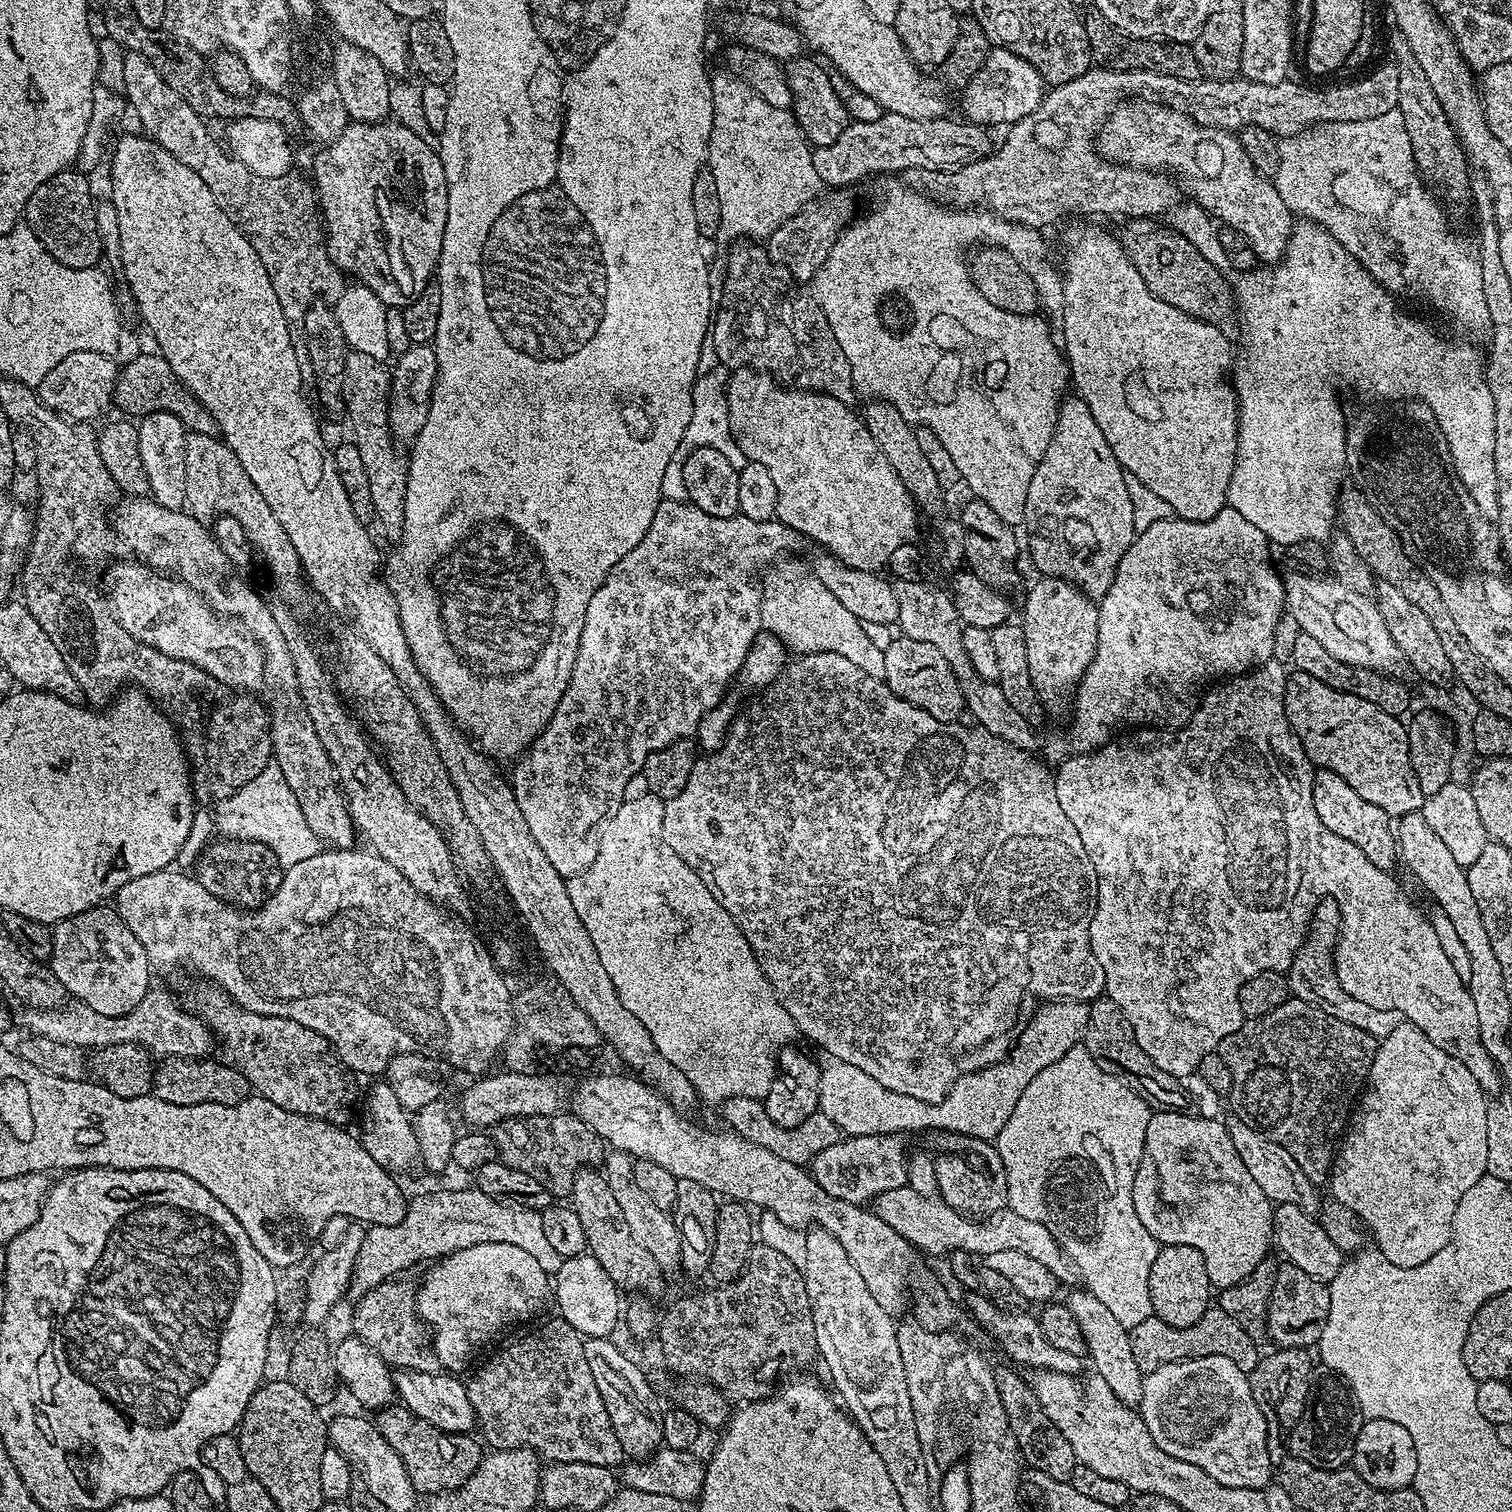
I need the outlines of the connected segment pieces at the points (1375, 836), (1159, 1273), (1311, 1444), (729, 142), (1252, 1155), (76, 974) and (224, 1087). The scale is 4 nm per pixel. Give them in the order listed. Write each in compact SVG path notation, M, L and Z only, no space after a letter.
M1316 768L1312 773L1312 797L1314 798L1314 811L1318 813L1318 819L1326 830L1334 830L1338 838L1346 838L1346 842L1354 842L1374 866L1378 866L1383 872L1392 872L1395 864L1398 864L1398 849L1396 833L1394 831L1393 817L1386 814L1379 806L1366 802L1366 798L1346 786L1334 770Z
M1163 1245L1154 1258L1154 1266L1150 1266L1148 1285L1152 1315L1166 1322L1166 1326L1194 1326L1194 1322L1206 1314L1214 1300L1214 1289L1206 1270L1206 1258L1202 1258L1194 1246Z
M1324 1374L1313 1383L1302 1418L1288 1436L1288 1451L1319 1468L1343 1468L1354 1454L1362 1417L1352 1389L1341 1377Z
M727 70L713 71L714 126L710 130L707 171L714 174L718 186L718 199L722 201L722 222L719 239L740 240L743 236L767 238L782 222L798 214L813 198L822 192L820 175L814 170L813 149L810 147L796 117L787 108L770 106L766 98L758 95L740 77Z
M1232 1118L1232 1121L1227 1121L1226 1127L1234 1142L1234 1150L1238 1150L1238 1158L1242 1158L1246 1170L1250 1170L1254 1182L1262 1186L1262 1194L1266 1194L1266 1198L1270 1198L1273 1205L1293 1204L1309 1214L1321 1211L1322 1199L1320 1200L1319 1194L1316 1193L1319 1192L1317 1185L1308 1181L1306 1174L1302 1174L1298 1162L1294 1162L1294 1158L1286 1149L1278 1146L1278 1142L1263 1136L1245 1120Z
M97 906L55 925L50 967L54 978L62 982L65 993L73 1001L90 1006L90 1010L98 1010L98 1014L130 1014L150 991L146 950L142 950L142 942L130 934L112 906Z
M166 1056L152 1070L151 1095L174 1106L238 1106L238 1102L247 1100L253 1092L252 1083L241 1072L234 1070L229 1064L220 1063L216 1058L183 1060L177 1056Z

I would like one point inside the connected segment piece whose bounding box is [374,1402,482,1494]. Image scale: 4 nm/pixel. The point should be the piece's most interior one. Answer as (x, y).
(436, 1461)

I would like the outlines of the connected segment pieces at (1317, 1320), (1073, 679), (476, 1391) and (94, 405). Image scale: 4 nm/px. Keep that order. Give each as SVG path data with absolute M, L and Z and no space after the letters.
M1287 1262L1276 1268L1276 1276L1272 1279L1272 1293L1268 1299L1268 1335L1276 1348L1307 1348L1319 1345L1322 1330L1326 1330L1326 1318L1330 1318L1330 1294L1325 1281L1306 1274L1306 1270L1298 1270L1298 1266Z
M1041 575L1039 579L1024 600L1024 620L1022 619L1026 638L1026 662L1030 662L1030 682L1034 682L1036 697L1049 713L1067 713L1073 707L1076 688L1098 650L1100 610L1097 601L1081 592L1070 581L1045 575Z
M559 1318L547 1320L543 1321L545 1324L541 1328L526 1333L521 1340L494 1353L472 1377L467 1377L468 1397L474 1406L479 1435L492 1450L528 1448L548 1462L586 1462L615 1469L625 1463L626 1457L618 1442L618 1434L614 1434L610 1414L606 1414L602 1394L598 1394L594 1374L590 1374L590 1362L586 1362L584 1349L585 1337L574 1330L570 1322Z
M82 350L74 354L66 354L50 374L41 378L38 385L38 395L42 403L50 410L54 410L60 416L63 416L73 422L92 422L92 419L103 410L107 404L113 403L116 395L116 378L118 375L118 364L115 364L108 356L103 356L103 351Z

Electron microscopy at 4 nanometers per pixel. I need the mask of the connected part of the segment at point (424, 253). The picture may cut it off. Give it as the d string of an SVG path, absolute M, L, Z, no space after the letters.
M350 122L346 130L333 144L327 145L320 150L316 156L316 161L312 164L311 179L314 181L316 198L320 201L320 215L328 241L328 253L333 264L336 264L340 271L347 274L353 281L364 284L382 302L392 310L403 310L422 294L422 290L428 284L433 283L440 267L440 255L442 254L442 238L446 234L446 214L448 213L448 183L444 167L440 161L439 151L426 146L426 142L414 134L413 130L407 129L405 125L397 122L381 122L379 124L358 124Z

